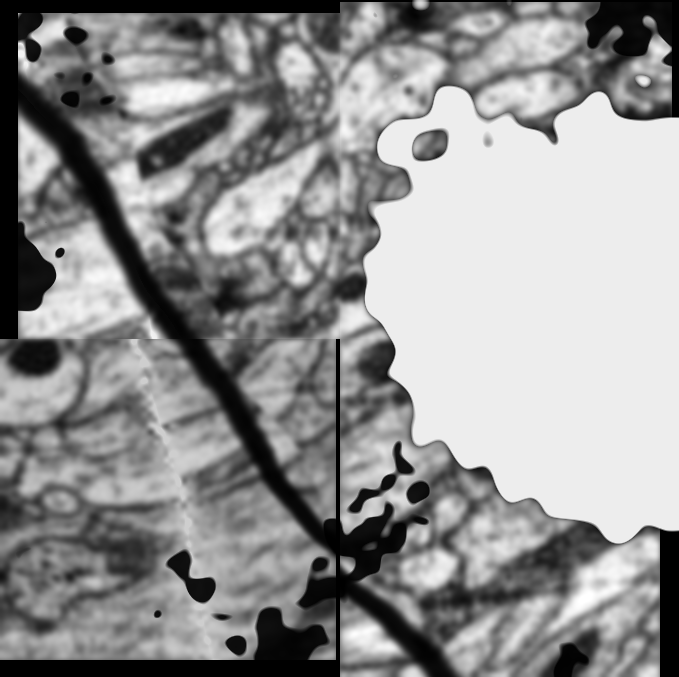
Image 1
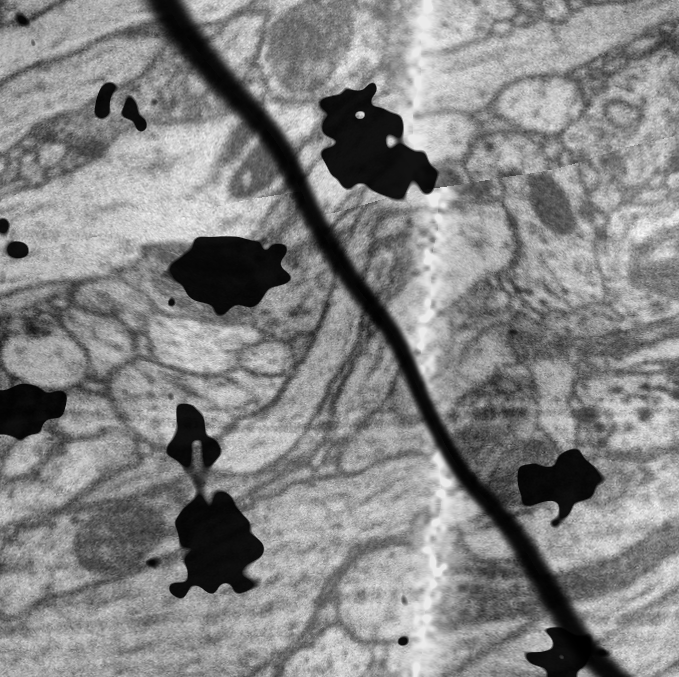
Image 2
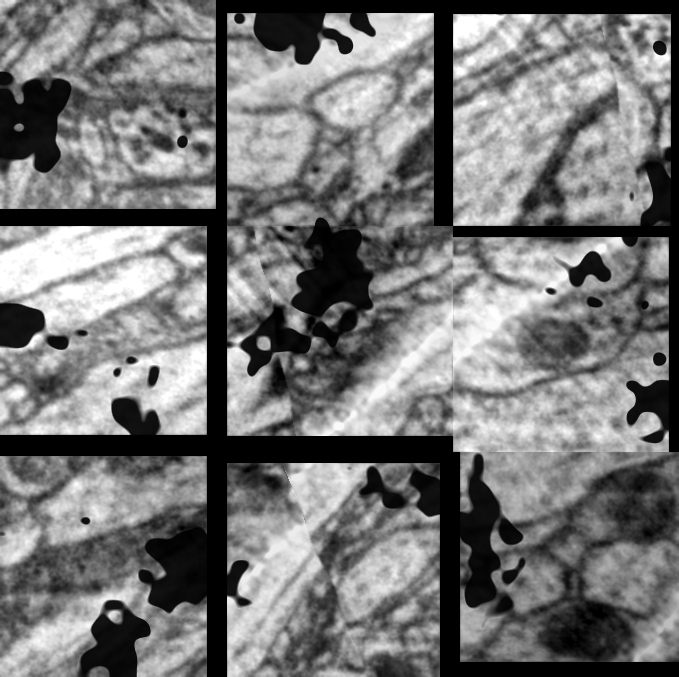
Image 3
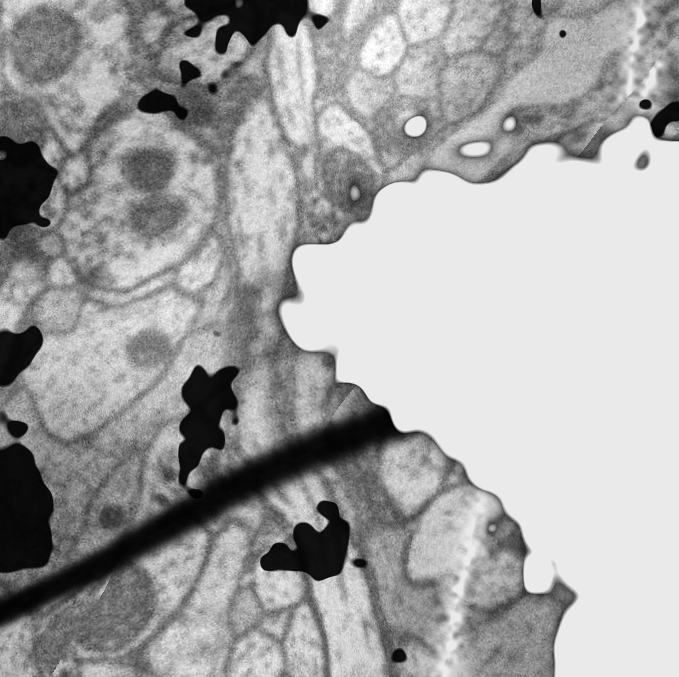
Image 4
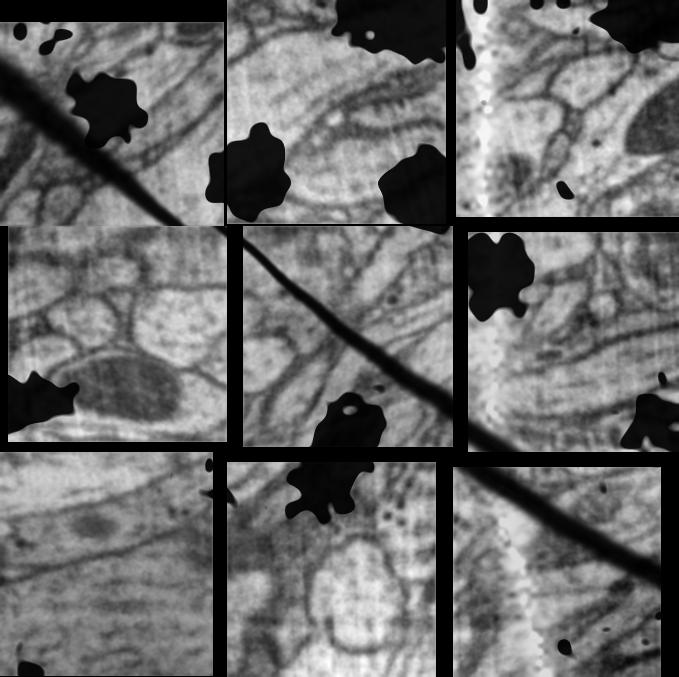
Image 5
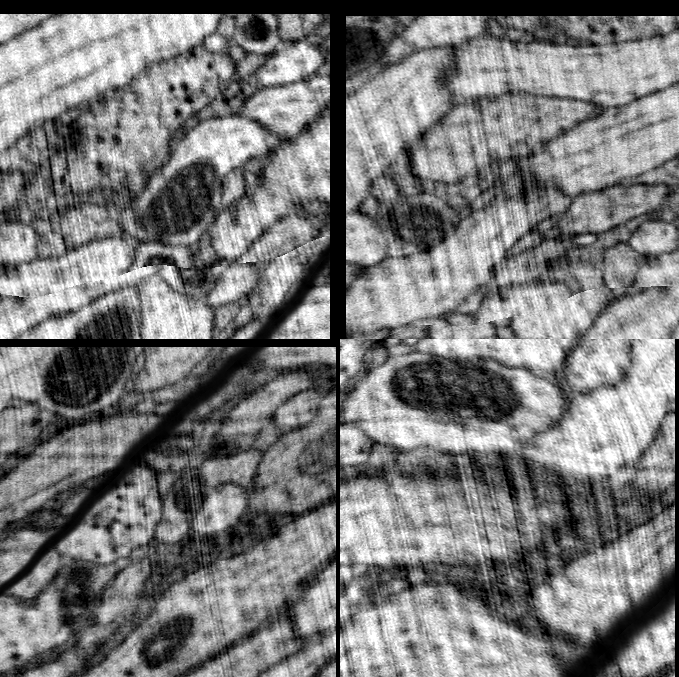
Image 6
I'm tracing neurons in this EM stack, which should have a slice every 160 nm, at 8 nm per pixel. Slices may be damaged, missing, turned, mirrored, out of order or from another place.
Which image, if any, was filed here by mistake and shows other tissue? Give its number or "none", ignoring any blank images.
4

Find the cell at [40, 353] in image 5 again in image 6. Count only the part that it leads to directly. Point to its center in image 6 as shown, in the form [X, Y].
[43, 287]

